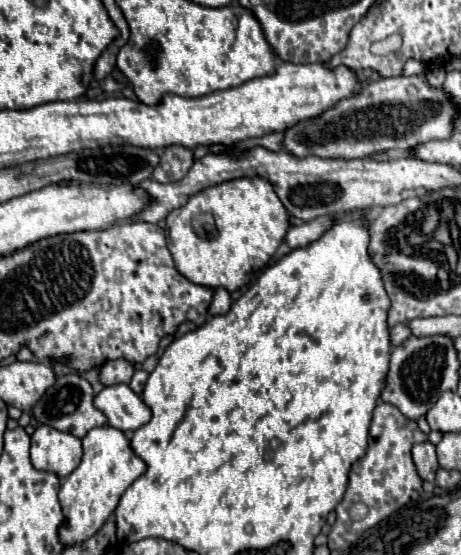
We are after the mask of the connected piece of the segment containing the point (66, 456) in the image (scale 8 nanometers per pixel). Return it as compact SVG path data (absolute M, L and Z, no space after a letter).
M38 426L32 434L30 460L36 470L46 470L58 478L66 478L80 464L82 442L66 432Z

